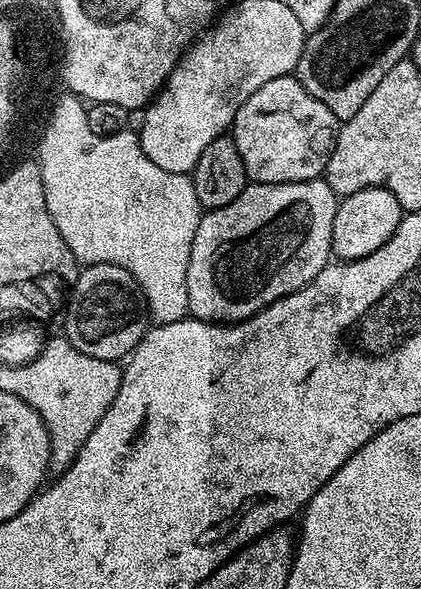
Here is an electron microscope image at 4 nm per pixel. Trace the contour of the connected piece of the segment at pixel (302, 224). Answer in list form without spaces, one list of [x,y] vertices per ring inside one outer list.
[[[317,178],[302,182],[290,182],[289,184],[252,182],[242,190],[242,194],[238,194],[238,198],[234,198],[234,202],[221,208],[205,211],[198,222],[198,230],[194,230],[194,242],[190,246],[190,266],[186,270],[186,294],[188,295],[188,310],[191,319],[205,320],[211,324],[238,324],[242,320],[248,320],[256,312],[261,312],[266,306],[278,302],[283,296],[289,296],[300,288],[305,288],[333,259],[332,231],[334,230],[334,214],[337,203],[337,194],[334,190],[330,190],[327,179]]]

